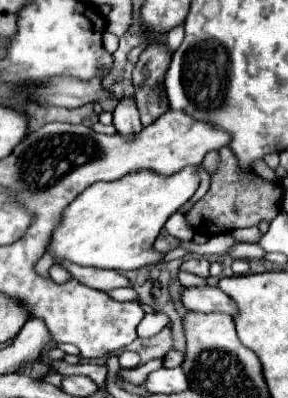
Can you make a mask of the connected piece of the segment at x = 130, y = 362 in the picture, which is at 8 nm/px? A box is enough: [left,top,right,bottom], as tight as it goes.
[118,350,140,368]

